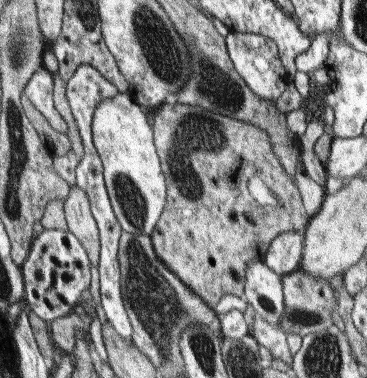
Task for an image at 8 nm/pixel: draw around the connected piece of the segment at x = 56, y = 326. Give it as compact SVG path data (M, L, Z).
M71 313L63 318L55 318L51 323L51 333L55 345L65 352L71 353L72 349L76 347L77 333L83 331L87 343L90 343L91 346L92 341L89 333L91 322L92 317L89 313L86 313L86 315Z

